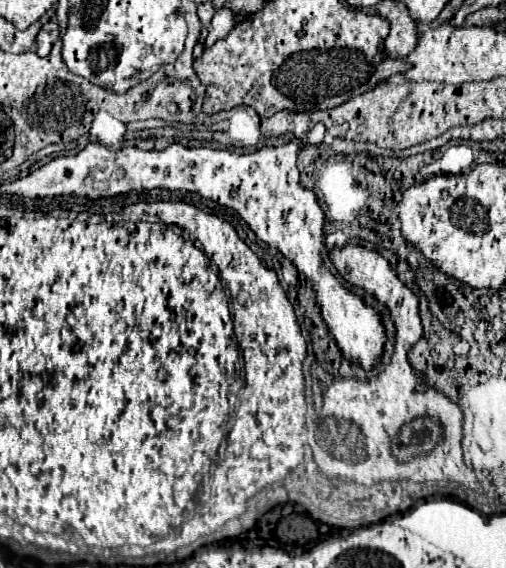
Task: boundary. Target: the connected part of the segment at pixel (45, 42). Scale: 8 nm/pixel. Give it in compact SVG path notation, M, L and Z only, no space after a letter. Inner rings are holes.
M49 20L49 22L45 22L43 26L41 26L41 30L39 30L39 34L37 34L37 38L35 38L35 52L37 52L37 56L47 56L49 52L51 52L51 46L53 46L53 42L59 38L59 28L57 28L57 22L55 20Z

